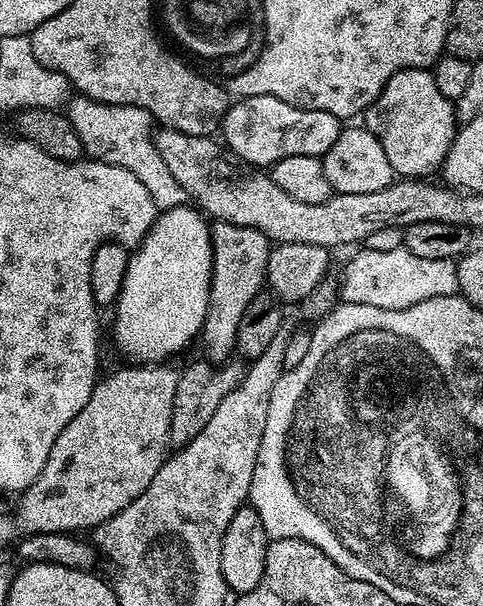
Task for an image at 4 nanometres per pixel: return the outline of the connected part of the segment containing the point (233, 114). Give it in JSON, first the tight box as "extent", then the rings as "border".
{"extent":[220,96,343,170],"border":[[[243,96],[227,107],[220,125],[220,136],[225,147],[238,159],[266,170],[284,158],[325,156],[343,127],[343,121],[324,110],[297,108],[271,96]]]}

